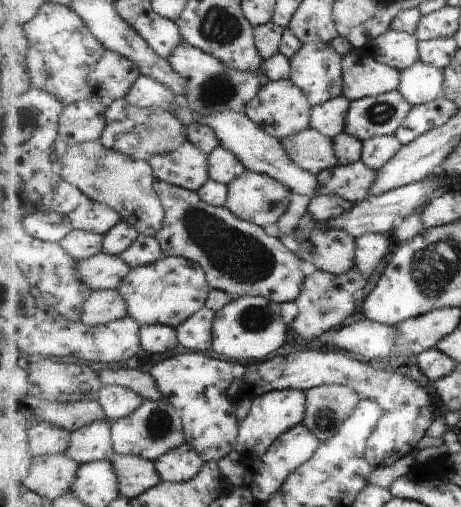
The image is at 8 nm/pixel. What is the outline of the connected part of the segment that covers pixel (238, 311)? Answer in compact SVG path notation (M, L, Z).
M249 295L235 299L217 313L213 350L240 366L246 364L249 358L261 361L269 358L267 354L281 348L289 336L290 326L285 324L281 311L282 304L264 296Z

